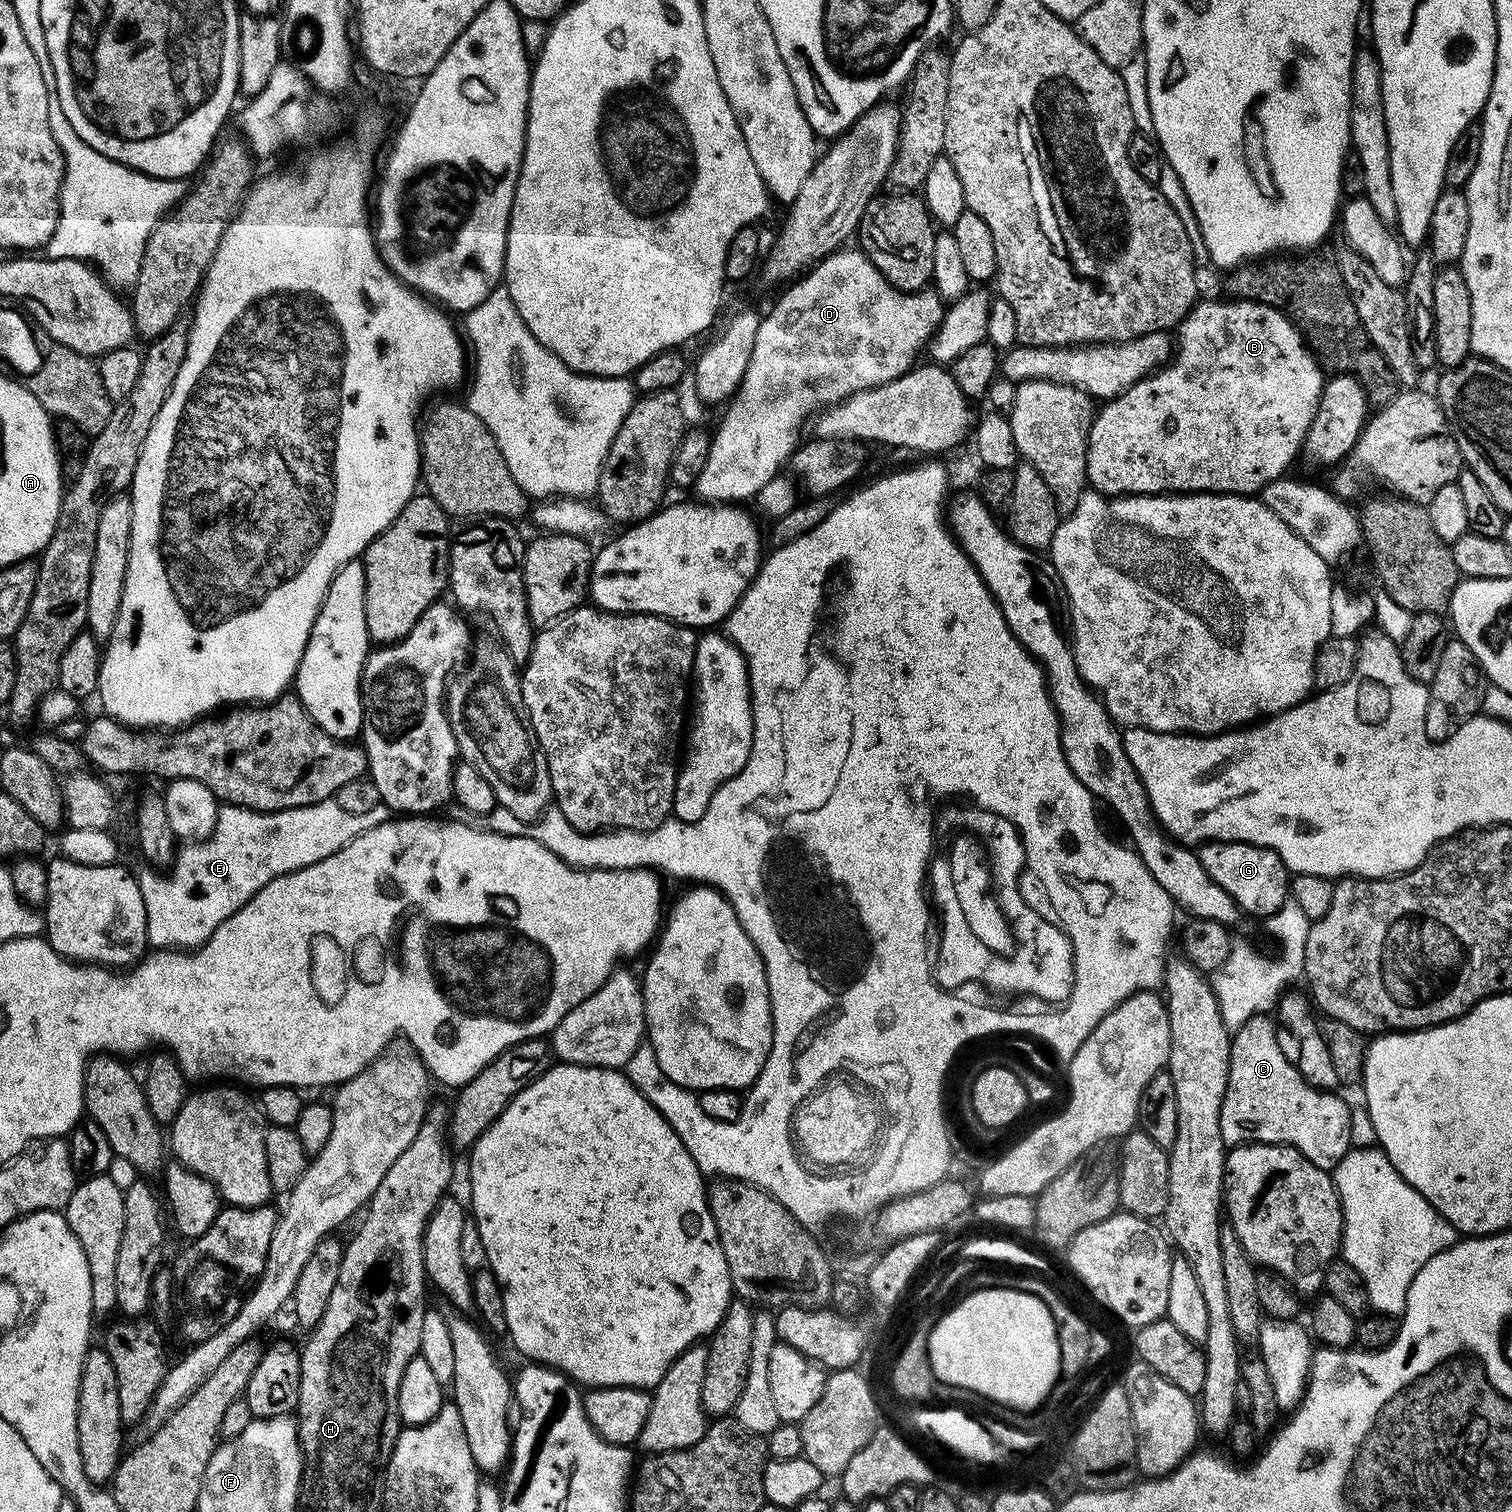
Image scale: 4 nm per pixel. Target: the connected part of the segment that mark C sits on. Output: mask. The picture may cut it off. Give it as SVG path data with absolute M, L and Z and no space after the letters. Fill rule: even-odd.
M1268 1014L1251 1016L1232 1036L1232 1053L1228 1085L1222 1102L1220 1125L1225 1145L1235 1146L1255 1142L1257 1144L1289 1144L1296 1148L1314 1166L1335 1169L1342 1157L1350 1150L1348 1139L1352 1136L1352 1112L1335 1091L1315 1088L1298 1074L1296 1067L1282 1054L1277 1025Z

